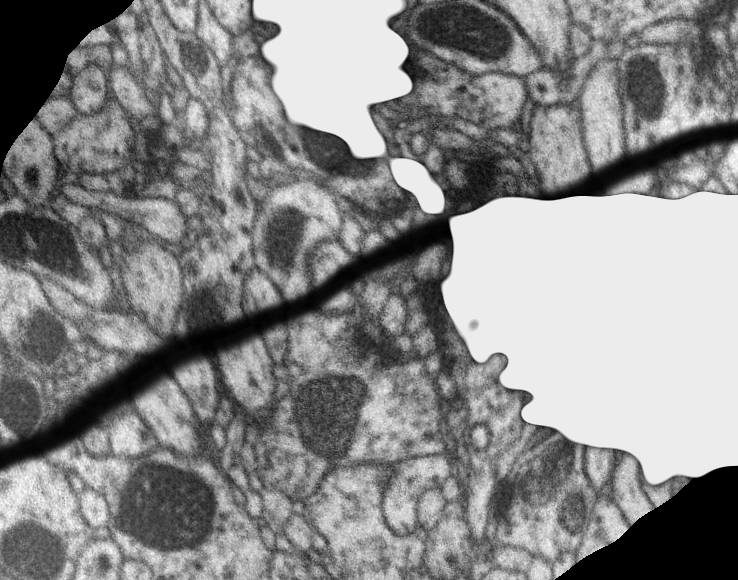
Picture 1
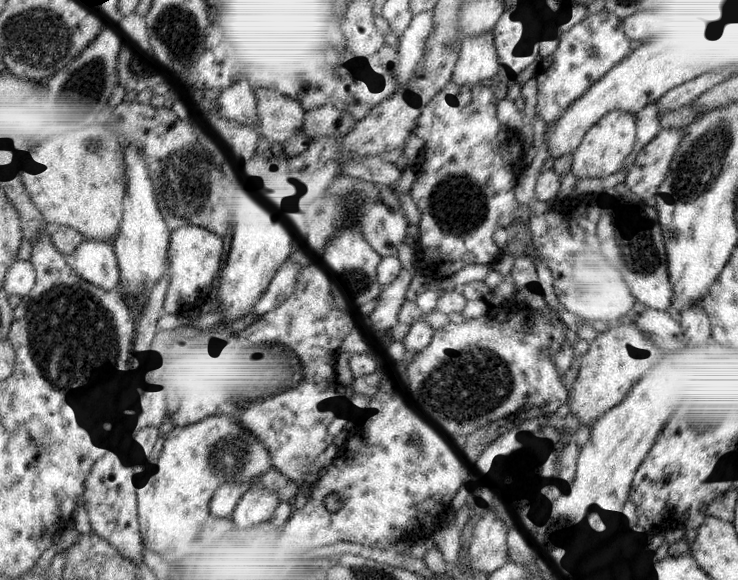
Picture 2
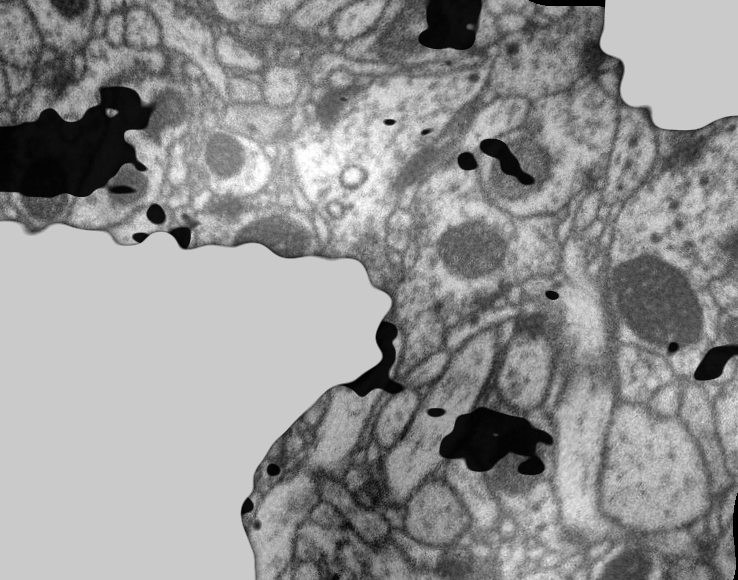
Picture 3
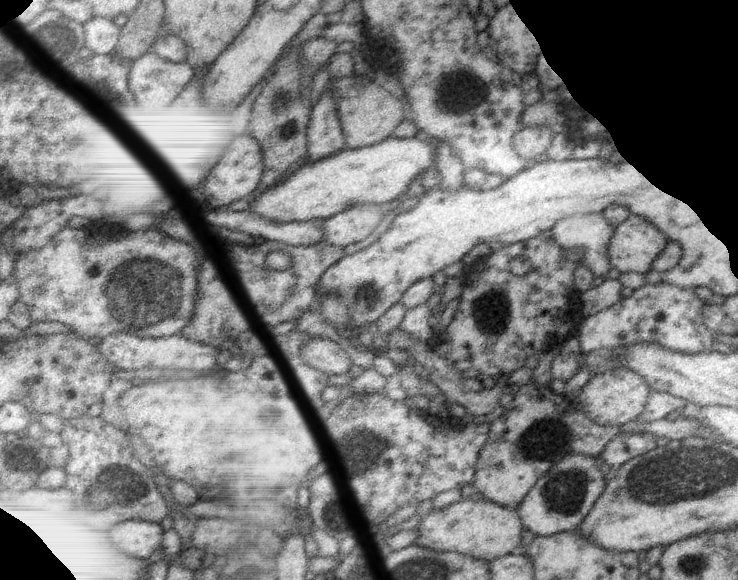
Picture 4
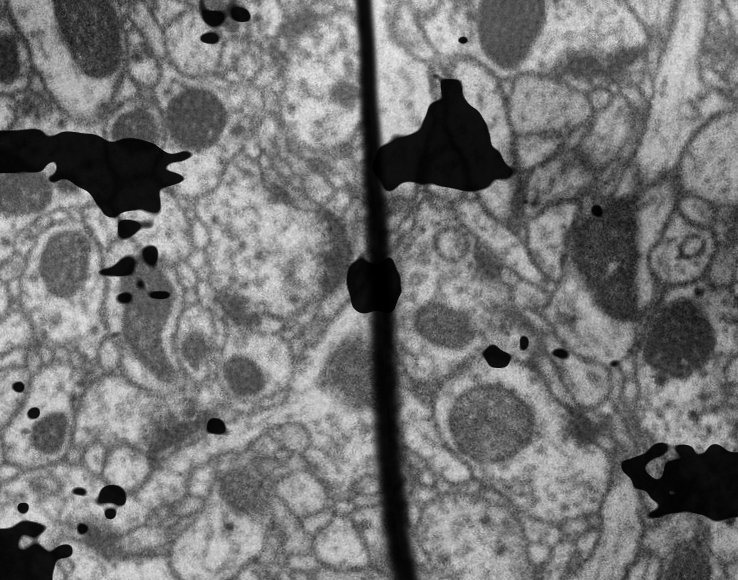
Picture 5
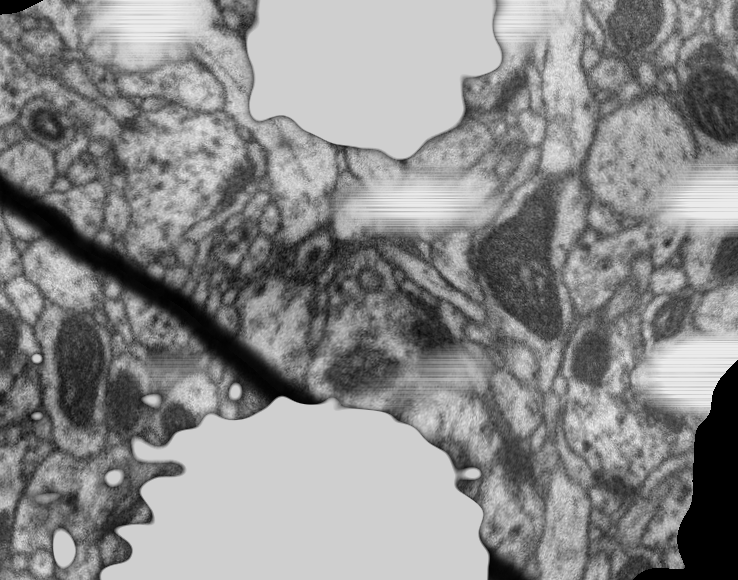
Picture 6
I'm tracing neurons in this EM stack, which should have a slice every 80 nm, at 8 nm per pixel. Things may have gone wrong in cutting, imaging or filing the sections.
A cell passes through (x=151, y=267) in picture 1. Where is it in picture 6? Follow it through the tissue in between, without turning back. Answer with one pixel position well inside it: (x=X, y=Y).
(x=450, y=145)

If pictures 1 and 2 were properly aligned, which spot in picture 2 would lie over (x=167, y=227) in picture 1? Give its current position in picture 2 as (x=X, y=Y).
(x=271, y=121)

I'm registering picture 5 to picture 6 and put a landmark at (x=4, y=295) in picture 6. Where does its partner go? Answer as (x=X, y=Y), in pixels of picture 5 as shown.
(x=85, y=221)

